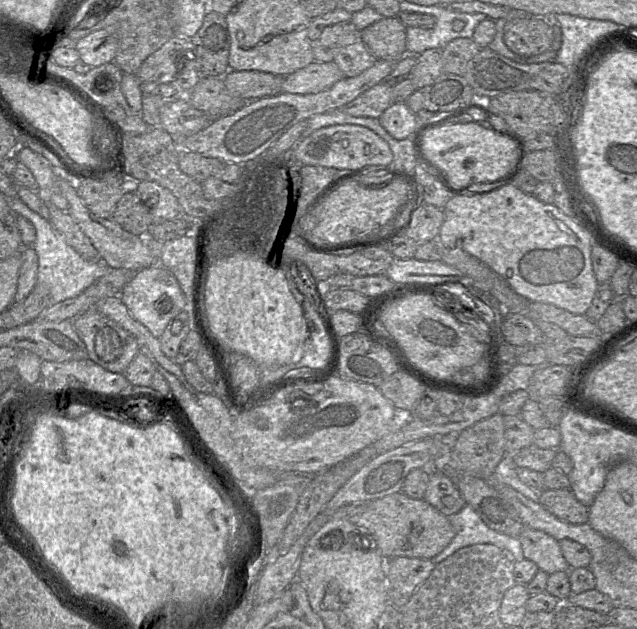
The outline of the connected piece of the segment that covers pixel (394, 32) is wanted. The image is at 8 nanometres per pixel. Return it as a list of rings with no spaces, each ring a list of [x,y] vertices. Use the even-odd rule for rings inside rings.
[[[397,17],[382,18],[366,27],[360,40],[377,60],[397,62],[406,55],[406,27]]]

